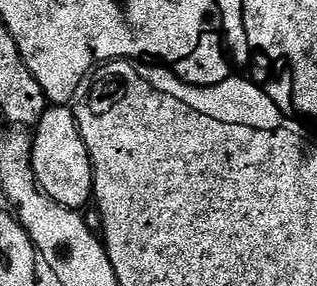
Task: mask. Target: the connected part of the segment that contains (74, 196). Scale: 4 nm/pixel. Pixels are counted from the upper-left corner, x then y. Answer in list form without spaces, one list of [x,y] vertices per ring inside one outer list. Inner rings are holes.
[[[54,104],[45,109],[33,133],[32,167],[41,193],[59,202],[59,205],[81,211],[88,202],[92,202],[93,166],[70,106]]]

